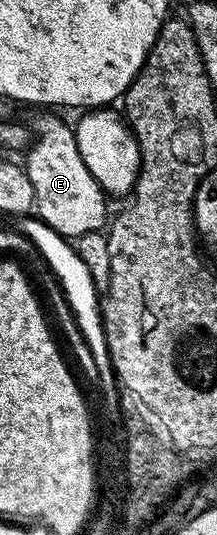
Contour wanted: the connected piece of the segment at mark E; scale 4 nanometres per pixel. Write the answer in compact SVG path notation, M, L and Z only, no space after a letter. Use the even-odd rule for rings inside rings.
M59 113L39 114L43 115L37 116L29 123L33 142L31 150L25 155L25 170L33 185L34 210L38 218L68 241L80 239L85 233L103 231L108 222L109 199L93 177L93 173L89 173L85 161L81 161L72 124L67 124Z

